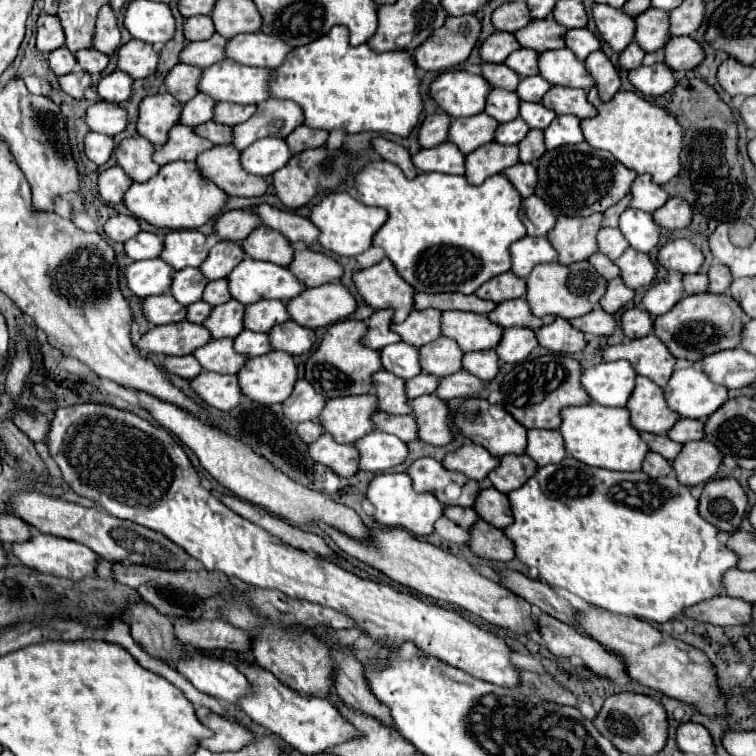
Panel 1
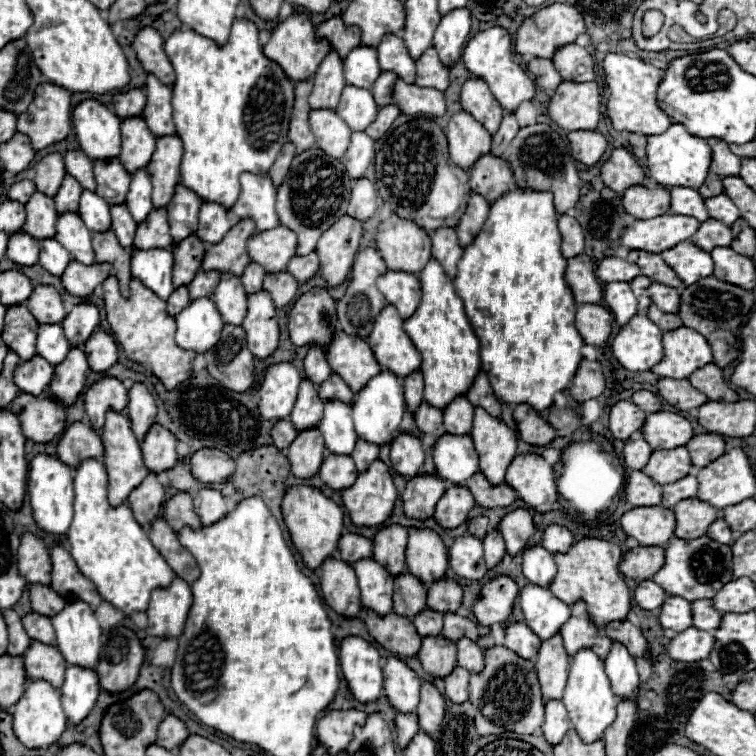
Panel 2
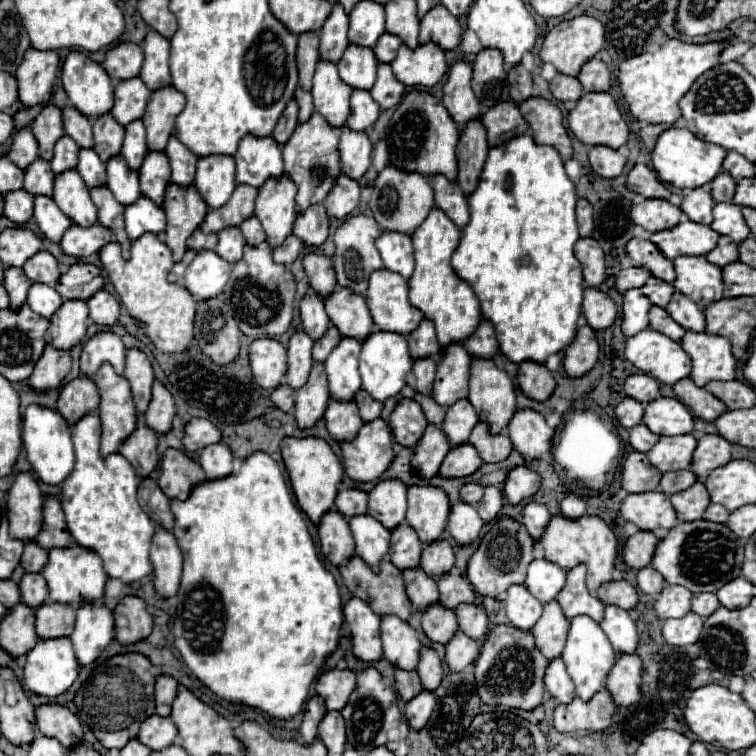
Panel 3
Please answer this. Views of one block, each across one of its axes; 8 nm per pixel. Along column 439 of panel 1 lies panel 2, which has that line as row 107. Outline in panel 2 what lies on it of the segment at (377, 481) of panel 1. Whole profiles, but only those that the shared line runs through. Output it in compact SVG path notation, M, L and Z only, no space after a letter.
M494 26L494 28L488 28L484 32L478 32L466 44L466 48L462 52L462 64L472 76L482 78L490 86L496 102L502 106L504 112L516 112L518 106L524 100L534 100L534 96L536 96L534 80L530 78L530 74L520 64L520 58L516 58L510 34L504 28L500 28L500 26Z

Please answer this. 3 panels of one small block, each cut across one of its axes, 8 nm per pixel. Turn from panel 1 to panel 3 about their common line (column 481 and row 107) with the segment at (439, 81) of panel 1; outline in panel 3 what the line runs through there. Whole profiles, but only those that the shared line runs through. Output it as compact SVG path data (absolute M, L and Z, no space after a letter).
M70 52L62 66L62 88L66 90L74 108L84 112L90 120L110 112L114 106L114 82L106 70L84 56Z

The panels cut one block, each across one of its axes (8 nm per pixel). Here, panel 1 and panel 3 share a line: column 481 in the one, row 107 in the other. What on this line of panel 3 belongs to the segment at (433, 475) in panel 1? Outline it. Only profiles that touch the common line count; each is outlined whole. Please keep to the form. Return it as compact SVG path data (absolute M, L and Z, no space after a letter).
M482 50L472 62L472 90L482 110L492 108L508 98L508 82L504 70L504 56L498 50Z

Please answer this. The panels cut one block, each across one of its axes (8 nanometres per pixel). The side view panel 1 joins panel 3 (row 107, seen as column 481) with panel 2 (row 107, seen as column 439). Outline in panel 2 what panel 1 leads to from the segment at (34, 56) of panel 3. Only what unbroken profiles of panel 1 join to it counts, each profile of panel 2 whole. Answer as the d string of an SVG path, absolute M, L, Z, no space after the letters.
M46 82L46 84L42 84L40 90L36 90L36 100L28 106L28 112L18 118L18 132L26 134L32 140L34 150L50 148L50 146L68 138L68 134L72 130L70 114L72 114L70 94L64 88Z

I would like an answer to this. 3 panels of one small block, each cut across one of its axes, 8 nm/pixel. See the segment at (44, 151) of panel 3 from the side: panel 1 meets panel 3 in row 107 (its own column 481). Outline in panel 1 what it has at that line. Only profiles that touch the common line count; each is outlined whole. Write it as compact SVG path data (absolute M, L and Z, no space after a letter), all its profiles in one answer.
M494 32L490 38L486 38L480 46L480 56L484 62L504 62L514 50L520 50L522 46L510 32Z

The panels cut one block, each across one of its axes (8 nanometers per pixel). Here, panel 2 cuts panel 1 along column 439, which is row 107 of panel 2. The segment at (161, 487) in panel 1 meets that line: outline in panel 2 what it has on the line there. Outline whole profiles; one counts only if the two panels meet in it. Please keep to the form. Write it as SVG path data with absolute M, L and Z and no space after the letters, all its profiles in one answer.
M606 54L602 60L604 80L610 90L608 102L606 102L606 114L610 118L610 124L614 130L626 130L636 134L662 134L666 128L670 128L670 118L660 110L656 104L656 88L662 80L662 70L644 64L640 58L630 58L624 54Z

